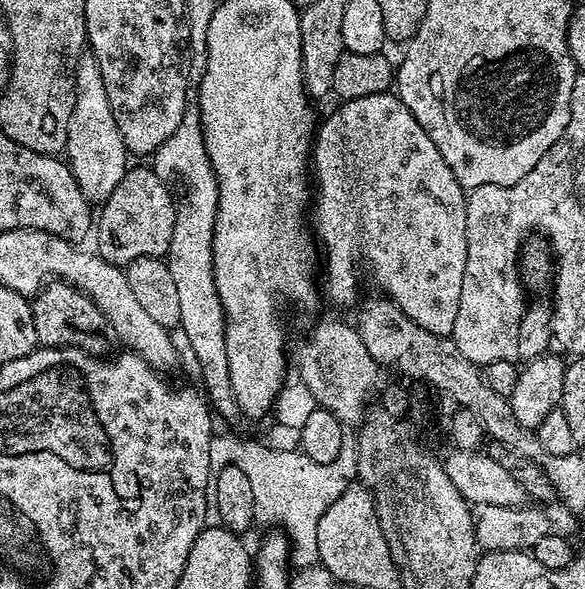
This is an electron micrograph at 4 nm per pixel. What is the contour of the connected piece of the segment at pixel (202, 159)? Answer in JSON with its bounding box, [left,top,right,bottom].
[152,109,218,263]

